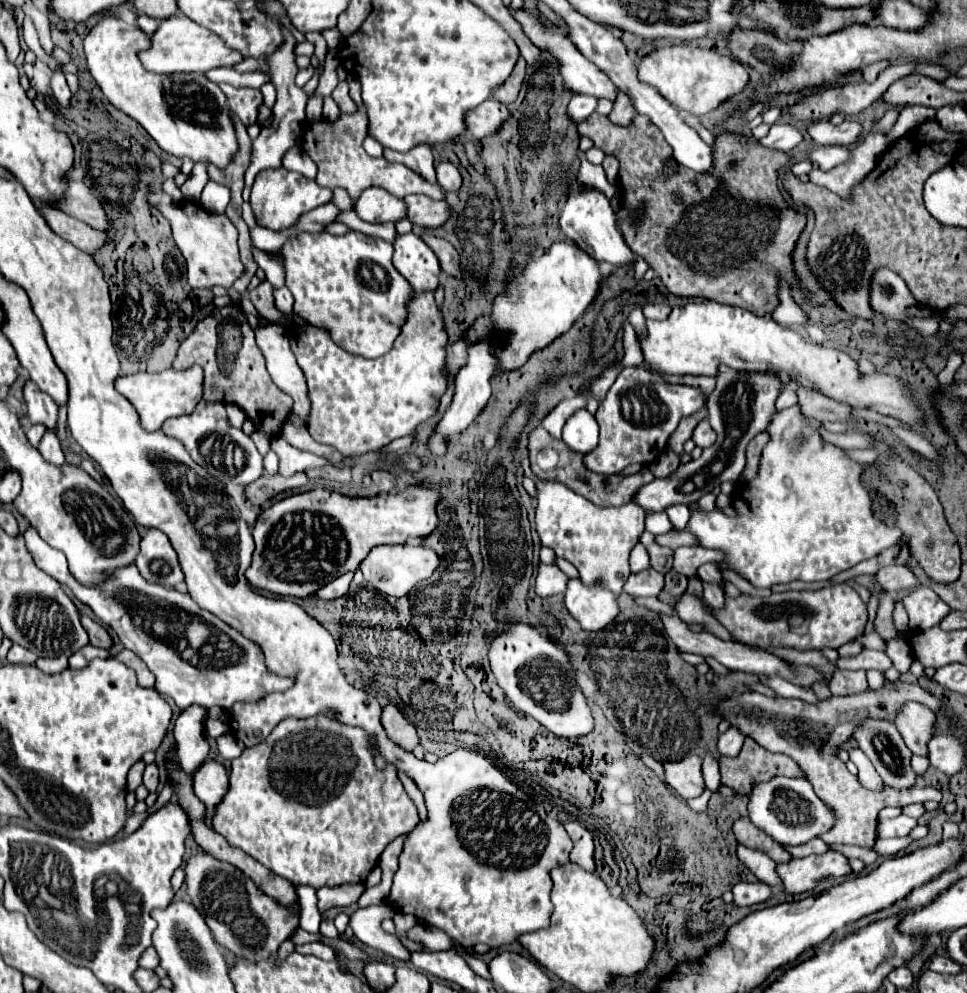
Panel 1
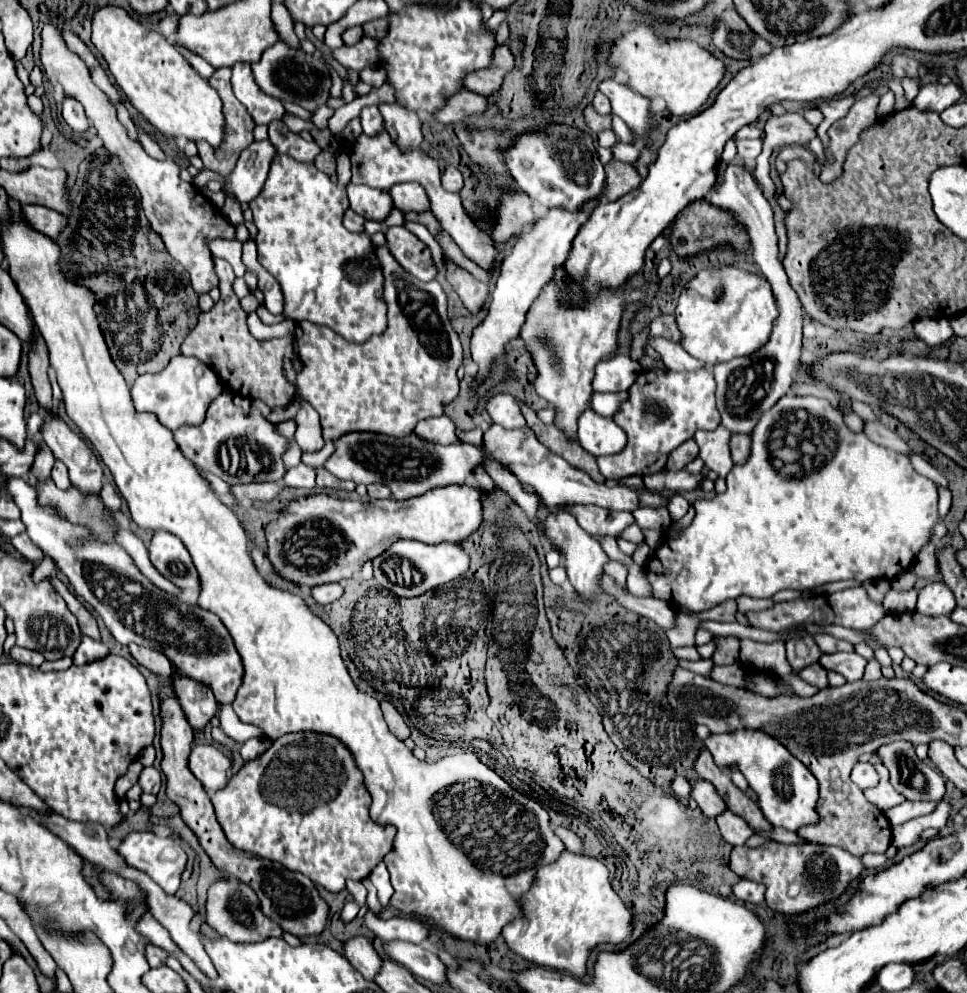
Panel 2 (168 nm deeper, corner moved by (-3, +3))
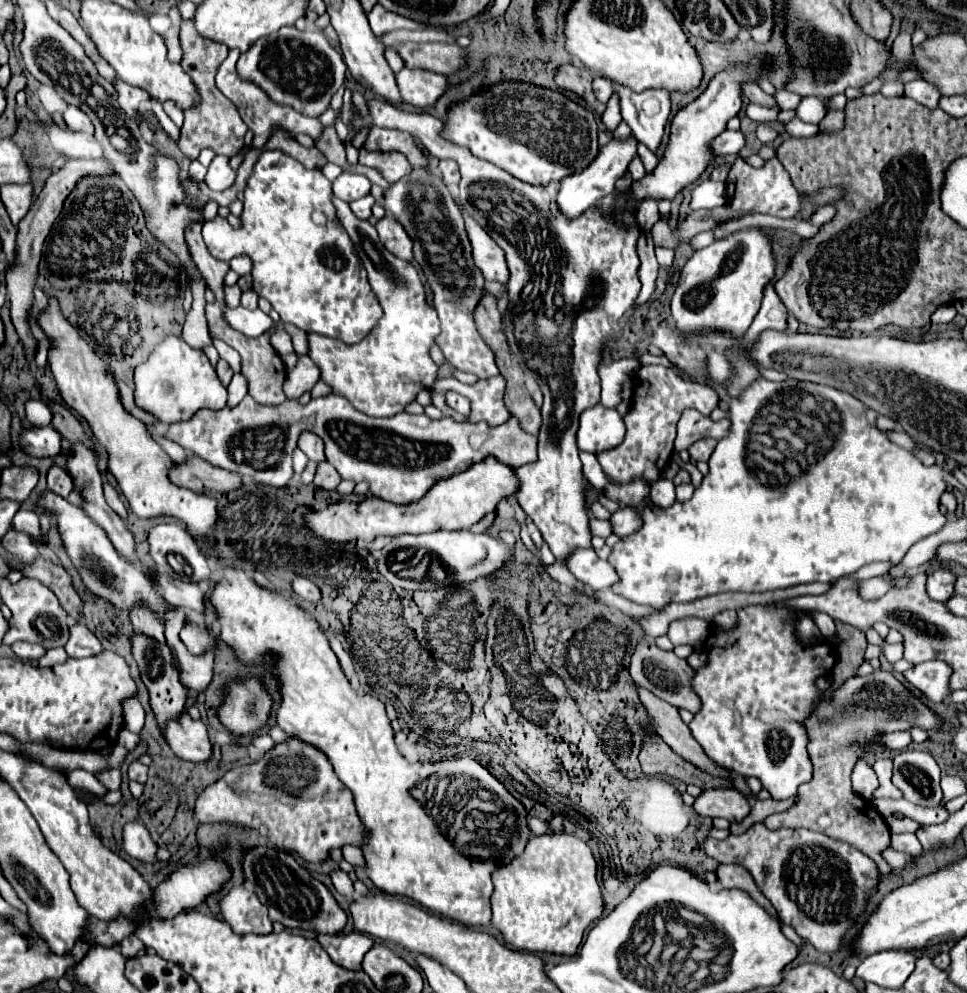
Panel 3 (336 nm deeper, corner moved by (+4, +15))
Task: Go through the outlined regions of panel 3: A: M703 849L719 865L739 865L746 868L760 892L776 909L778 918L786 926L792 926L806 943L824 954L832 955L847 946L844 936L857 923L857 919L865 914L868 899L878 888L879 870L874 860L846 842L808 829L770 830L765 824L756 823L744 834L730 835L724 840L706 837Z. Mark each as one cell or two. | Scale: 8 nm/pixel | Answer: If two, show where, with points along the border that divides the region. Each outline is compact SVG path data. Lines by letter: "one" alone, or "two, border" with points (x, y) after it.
A: one

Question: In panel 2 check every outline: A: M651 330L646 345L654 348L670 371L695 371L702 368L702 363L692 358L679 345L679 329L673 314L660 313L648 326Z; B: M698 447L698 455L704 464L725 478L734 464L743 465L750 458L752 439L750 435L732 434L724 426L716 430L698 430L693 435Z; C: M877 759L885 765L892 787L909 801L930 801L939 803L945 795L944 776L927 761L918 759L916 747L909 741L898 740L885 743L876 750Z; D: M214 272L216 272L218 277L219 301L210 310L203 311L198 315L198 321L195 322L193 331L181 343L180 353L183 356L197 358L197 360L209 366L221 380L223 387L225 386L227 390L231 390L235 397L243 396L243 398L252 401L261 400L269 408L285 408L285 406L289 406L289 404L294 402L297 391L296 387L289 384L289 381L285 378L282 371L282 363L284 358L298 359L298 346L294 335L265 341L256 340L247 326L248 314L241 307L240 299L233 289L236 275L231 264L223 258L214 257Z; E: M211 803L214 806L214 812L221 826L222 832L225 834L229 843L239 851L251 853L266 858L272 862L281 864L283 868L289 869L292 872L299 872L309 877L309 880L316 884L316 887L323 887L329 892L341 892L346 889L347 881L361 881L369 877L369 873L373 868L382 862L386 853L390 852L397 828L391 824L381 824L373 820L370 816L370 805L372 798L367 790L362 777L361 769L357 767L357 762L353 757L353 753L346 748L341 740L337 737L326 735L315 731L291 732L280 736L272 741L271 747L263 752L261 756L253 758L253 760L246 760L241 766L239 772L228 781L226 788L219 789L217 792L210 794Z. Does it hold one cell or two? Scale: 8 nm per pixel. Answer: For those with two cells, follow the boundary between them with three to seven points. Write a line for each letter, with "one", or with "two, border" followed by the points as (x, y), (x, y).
A: two, border (650, 335), (667, 337), (677, 343)
B: two, border (732, 434), (729, 437), (728, 446), (729, 455), (734, 463)
C: one
D: one
E: one

